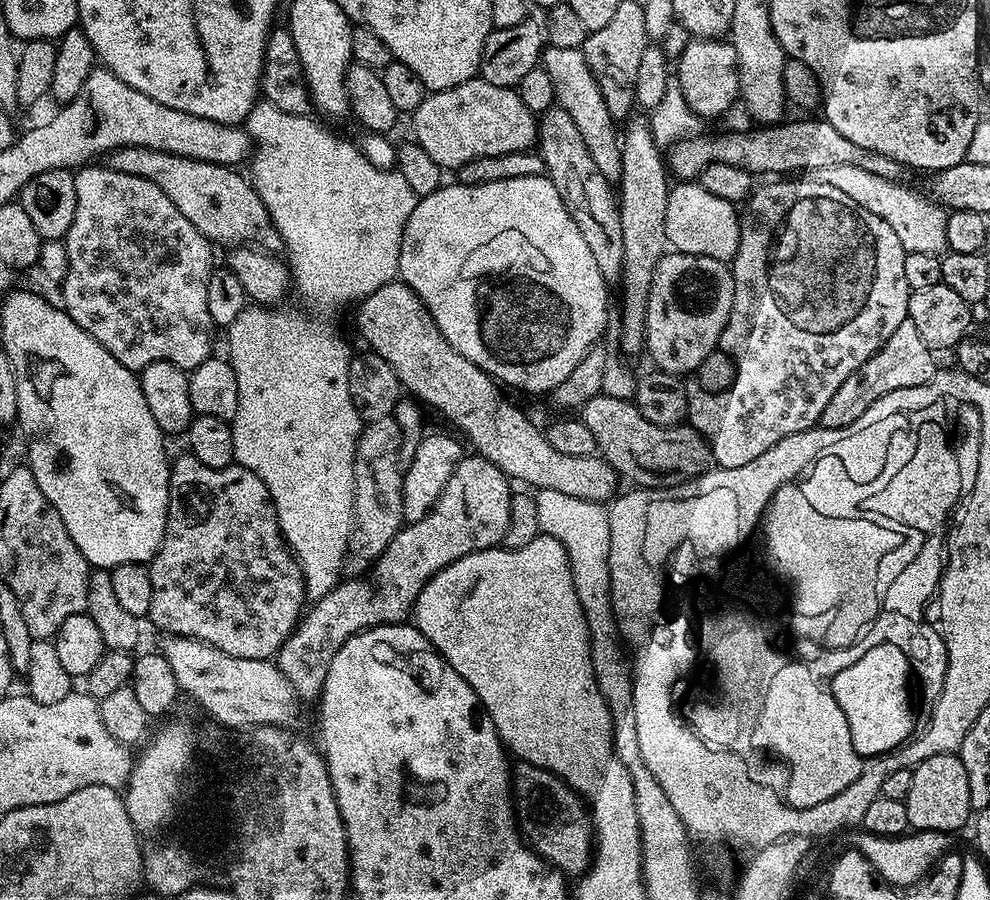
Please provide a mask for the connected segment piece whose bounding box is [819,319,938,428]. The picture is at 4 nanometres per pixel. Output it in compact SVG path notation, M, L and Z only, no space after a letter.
M904 320L902 326L898 326L898 330L890 334L890 338L886 338L883 346L862 366L858 366L858 370L854 370L854 374L850 374L846 382L842 382L834 398L830 398L826 410L822 410L819 427L845 428L850 426L850 422L862 418L862 414L866 414L866 410L870 410L870 406L874 406L878 398L894 390L932 384L938 376L936 364L932 360L935 360L934 353L926 346L926 342L922 342L914 322Z

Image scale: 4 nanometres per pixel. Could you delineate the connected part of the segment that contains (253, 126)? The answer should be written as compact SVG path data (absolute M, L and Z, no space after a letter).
M278 110L277 112L256 112L256 120L246 121L246 131L255 141L254 151L250 156L250 165L252 164L250 183L255 188L258 198L266 206L273 226L278 230L283 251L288 251L286 263L295 291L297 288L302 299L309 300L310 303L317 304L320 308L340 308L343 304L350 303L351 300L353 302L365 300L370 294L374 294L374 290L391 284L397 279L400 271L402 234L418 197L414 194L414 190L410 190L410 182L406 182L406 178L402 178L398 170L387 172L384 168L375 168L368 161L371 159L357 145L356 149L350 141L343 140L342 137L335 136L332 132L327 132L318 121L312 119L311 115L299 116L298 114L286 114L286 110Z

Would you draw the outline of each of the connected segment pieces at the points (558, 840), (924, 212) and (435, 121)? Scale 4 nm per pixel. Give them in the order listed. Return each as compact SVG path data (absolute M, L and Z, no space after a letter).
M513 763L510 779L516 823L528 847L565 877L583 876L592 866L594 851L594 829L585 801L555 774L533 764Z
M834 166L822 170L818 176L824 183L834 186L834 190L842 190L842 194L846 194L846 198L850 198L858 206L862 206L862 210L874 214L874 218L880 218L898 237L905 253L935 256L945 251L945 209L925 197L918 198L903 188L903 183L878 178L878 174L870 174L858 166Z
M473 78L462 82L453 88L447 88L441 92L428 92L424 97L422 106L418 106L416 111L411 113L412 132L415 143L422 146L422 150L426 150L426 154L430 154L430 158L434 158L434 162L441 170L455 170L463 166L466 162L470 162L474 158L486 158L487 156L501 156L502 154L510 154L511 152L526 152L536 144L536 122L537 117L526 106L526 102L522 102L519 91L516 88L503 88L502 86L494 86L490 82Z

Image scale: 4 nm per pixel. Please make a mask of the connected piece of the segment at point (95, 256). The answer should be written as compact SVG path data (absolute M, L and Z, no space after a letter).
M85 166L75 173L74 190L78 190L78 206L74 206L74 222L70 222L70 230L64 240L66 250L70 254L70 270L62 285L64 311L67 312L70 319L78 322L78 326L82 326L82 330L86 330L86 334L90 334L90 338L102 342L102 346L110 350L110 354L114 354L114 358L118 358L118 362L122 362L122 366L126 366L131 372L139 374L146 366L150 366L150 362L162 362L163 360L174 362L174 366L185 370L197 368L213 355L212 331L214 331L214 325L210 318L210 310L206 306L206 286L214 270L213 245L198 230L194 230L190 218L186 218L186 214L182 214L182 210L178 210L178 206L174 206L174 202L170 202L170 198L166 198L166 194L162 194L158 186L154 186L154 182L146 178L138 178L134 174L122 174L107 166L96 167Z

